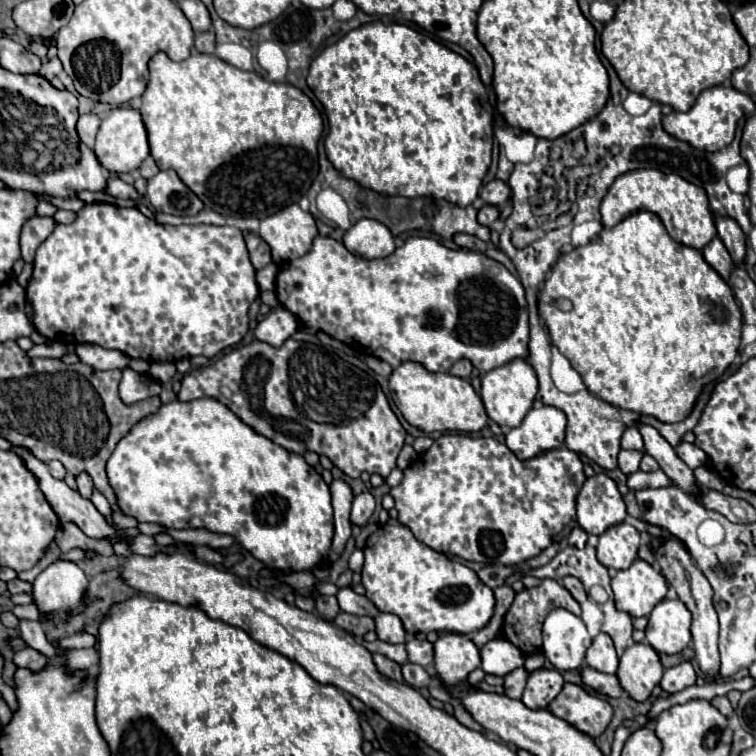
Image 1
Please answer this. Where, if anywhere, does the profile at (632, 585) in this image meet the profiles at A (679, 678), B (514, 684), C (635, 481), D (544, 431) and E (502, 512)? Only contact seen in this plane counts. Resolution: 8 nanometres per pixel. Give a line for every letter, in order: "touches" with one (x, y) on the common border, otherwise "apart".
A: apart
B: apart
C: apart
D: apart
E: apart

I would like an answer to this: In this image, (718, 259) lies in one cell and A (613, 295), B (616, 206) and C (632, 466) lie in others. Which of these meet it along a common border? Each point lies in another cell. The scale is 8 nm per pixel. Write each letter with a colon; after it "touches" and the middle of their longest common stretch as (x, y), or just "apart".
A: touches (712, 267)
B: touches (708, 242)
C: apart

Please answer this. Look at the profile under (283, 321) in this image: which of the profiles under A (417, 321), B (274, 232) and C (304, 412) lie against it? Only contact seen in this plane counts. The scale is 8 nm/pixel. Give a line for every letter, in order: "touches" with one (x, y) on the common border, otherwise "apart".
A: touches (293, 314)
B: apart
C: touches (270, 343)

